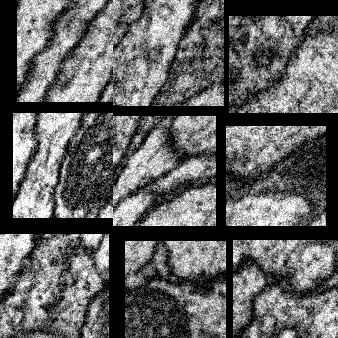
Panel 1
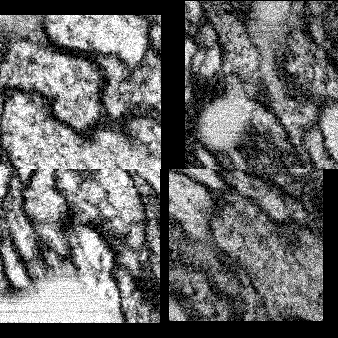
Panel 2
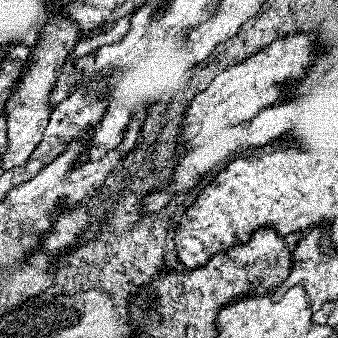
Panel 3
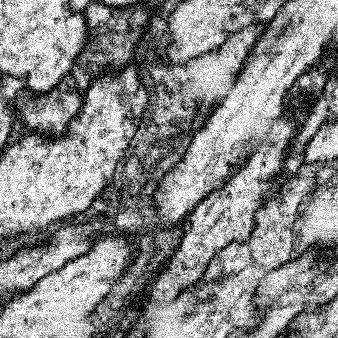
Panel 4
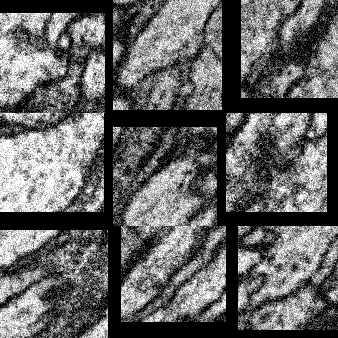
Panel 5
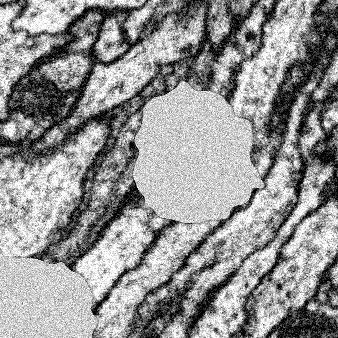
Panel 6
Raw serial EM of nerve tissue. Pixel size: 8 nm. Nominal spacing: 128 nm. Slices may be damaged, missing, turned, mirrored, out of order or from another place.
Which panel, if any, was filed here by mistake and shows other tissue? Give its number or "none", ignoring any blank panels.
none

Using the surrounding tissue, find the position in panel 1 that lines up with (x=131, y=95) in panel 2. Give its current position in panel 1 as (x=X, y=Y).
(x=311, y=290)

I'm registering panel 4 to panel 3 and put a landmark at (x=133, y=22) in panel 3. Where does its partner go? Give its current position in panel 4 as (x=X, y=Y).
(x=237, y=310)

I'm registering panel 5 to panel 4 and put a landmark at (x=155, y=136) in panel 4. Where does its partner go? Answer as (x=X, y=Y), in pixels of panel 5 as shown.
(x=146, y=149)

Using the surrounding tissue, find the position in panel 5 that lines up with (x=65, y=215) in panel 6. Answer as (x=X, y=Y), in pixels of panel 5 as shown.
(x=59, y=197)

